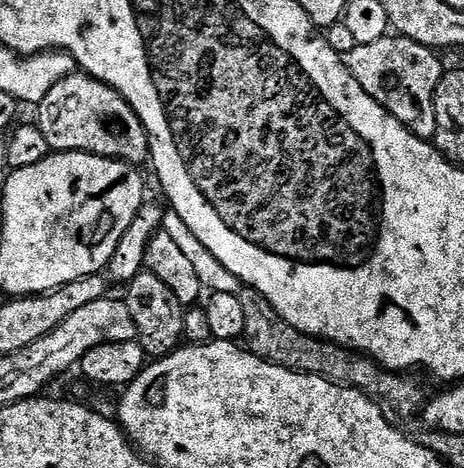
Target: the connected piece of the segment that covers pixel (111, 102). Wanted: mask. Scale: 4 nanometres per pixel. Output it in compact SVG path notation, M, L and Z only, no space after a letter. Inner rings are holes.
M76 71L62 78L39 103L40 133L49 150L57 153L93 153L129 163L148 161L148 136L138 115L118 91Z

